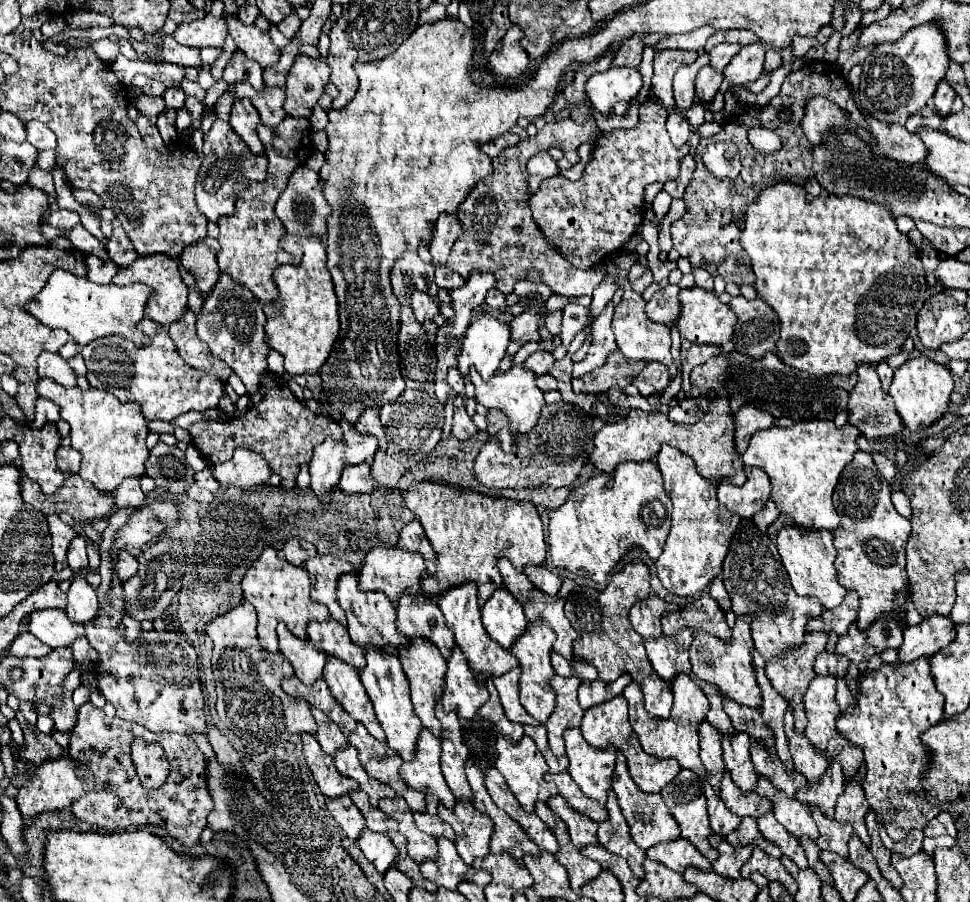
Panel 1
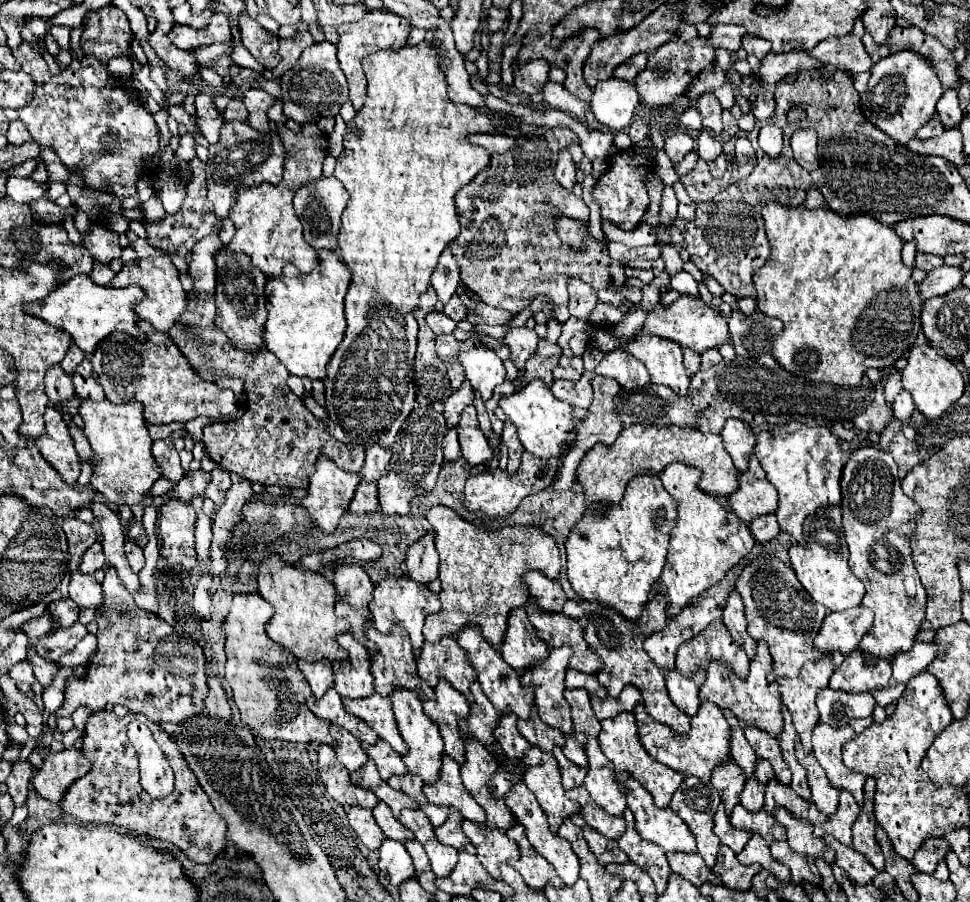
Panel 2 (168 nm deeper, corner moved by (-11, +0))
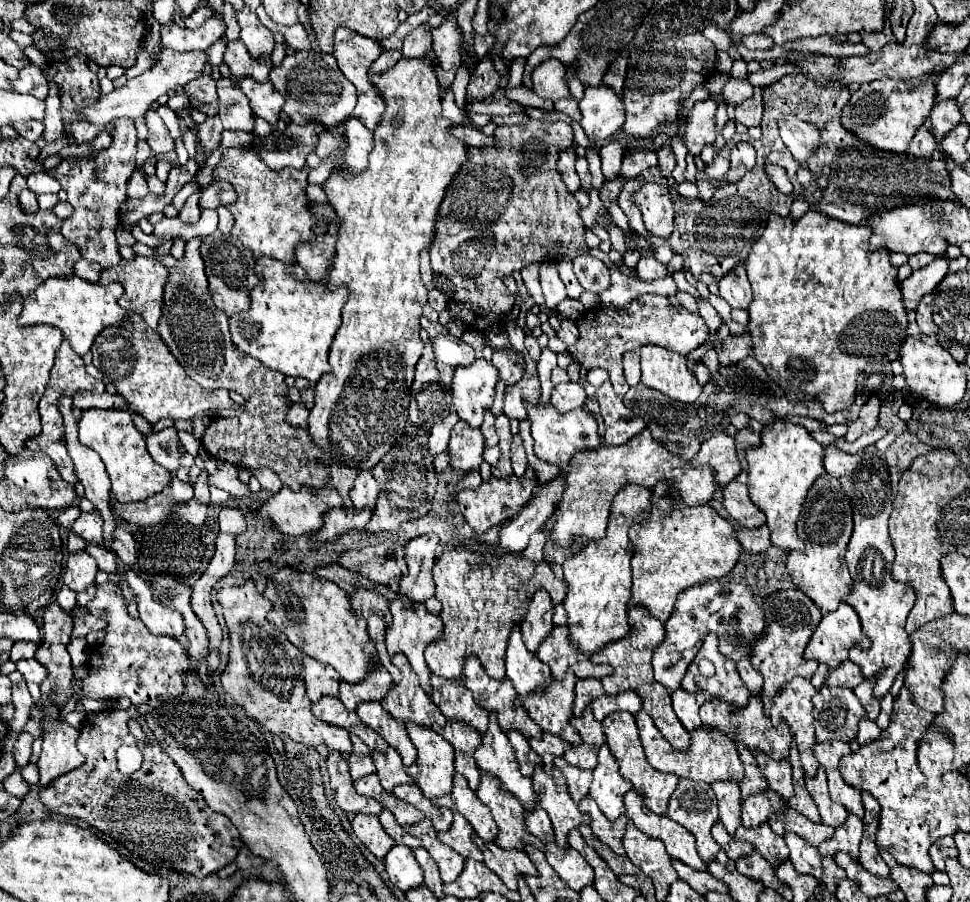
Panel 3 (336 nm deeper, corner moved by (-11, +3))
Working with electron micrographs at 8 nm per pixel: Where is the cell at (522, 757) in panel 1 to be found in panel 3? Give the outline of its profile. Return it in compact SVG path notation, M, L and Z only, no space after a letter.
M537 767L533 773L533 787L535 793L541 799L541 807L547 811L553 829L555 829L555 841L561 847L569 847L567 843L567 833L571 829L577 829L583 823L589 823L589 815L581 813L571 799L567 791L565 777L559 769L553 769L551 775L543 771L543 767Z

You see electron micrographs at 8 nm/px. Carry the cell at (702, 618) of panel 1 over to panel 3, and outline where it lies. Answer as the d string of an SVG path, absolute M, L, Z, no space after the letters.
M707 635L707 641L703 643L701 651L697 653L697 659L687 669L687 675L683 677L681 687L685 691L689 691L689 693L703 691L711 699L721 699L721 701L725 701L727 705L731 705L735 709L743 709L743 705L747 705L747 701L749 701L749 691L743 685L743 681L739 679L735 663L719 653L719 649L717 649L717 637L715 635Z

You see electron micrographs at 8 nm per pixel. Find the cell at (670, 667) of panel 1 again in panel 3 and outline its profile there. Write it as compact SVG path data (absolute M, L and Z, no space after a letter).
M677 689L671 693L673 697L673 711L677 713L679 721L683 723L683 727L691 733L693 729L699 729L701 727L701 721L699 721L699 707L707 701L705 695L699 695L699 693L687 693L683 689Z

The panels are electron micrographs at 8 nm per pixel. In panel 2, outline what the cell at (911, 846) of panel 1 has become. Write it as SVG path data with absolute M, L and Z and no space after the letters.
M927 838L921 848L915 852L911 864L921 870L921 872L929 872L933 874L935 872L935 866L941 858L945 858L945 854L949 852L949 844L945 838Z

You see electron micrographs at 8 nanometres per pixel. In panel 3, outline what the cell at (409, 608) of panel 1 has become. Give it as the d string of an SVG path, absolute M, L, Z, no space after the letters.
M433 675L431 687L433 687L431 699L447 719L467 721L469 725L475 725L475 729L481 735L487 731L489 713L475 705L471 691L461 681L447 681Z

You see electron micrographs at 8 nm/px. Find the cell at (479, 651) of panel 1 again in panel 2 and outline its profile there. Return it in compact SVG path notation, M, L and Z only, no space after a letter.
M469 624L467 628L463 628L463 632L459 632L459 636L457 636L457 642L469 654L469 662L477 670L477 680L481 682L481 690L493 702L493 706L499 712L507 712L507 708L509 708L515 716L529 718L529 710L531 710L531 704L533 704L531 684L525 688L519 682L519 674L503 660L501 652L497 648L491 648L491 644L487 644L487 640L483 640L483 632L479 632L479 626Z

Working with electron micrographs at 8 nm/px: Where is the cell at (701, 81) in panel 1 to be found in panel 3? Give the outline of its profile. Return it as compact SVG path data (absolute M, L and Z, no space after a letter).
M707 99L695 103L687 117L687 127L685 127L685 145L689 149L689 155L695 159L701 155L705 145L711 145L715 141L715 111L717 111L717 101Z

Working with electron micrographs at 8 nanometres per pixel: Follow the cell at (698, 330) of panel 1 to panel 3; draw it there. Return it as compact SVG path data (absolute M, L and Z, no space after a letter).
M641 295L635 297L627 307L609 307L609 305L597 305L589 311L585 311L577 321L579 329L579 341L569 347L569 353L577 359L577 363L585 369L603 367L611 375L611 383L619 395L627 393L627 381L623 377L623 353L639 349L643 345L659 345L667 347L675 353L687 355L701 347L707 337L709 329L699 313L689 313L683 307L673 307L667 297L663 295Z

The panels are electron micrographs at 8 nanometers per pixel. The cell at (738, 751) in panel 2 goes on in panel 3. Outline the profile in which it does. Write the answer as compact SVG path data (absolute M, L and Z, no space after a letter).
M741 747L739 749L739 759L741 759L743 767L745 767L745 777L739 783L739 787L741 787L741 801L745 801L745 797L761 793L763 787L767 787L767 783L763 783L763 775L759 773L755 755L751 755L751 751L747 751L745 747Z

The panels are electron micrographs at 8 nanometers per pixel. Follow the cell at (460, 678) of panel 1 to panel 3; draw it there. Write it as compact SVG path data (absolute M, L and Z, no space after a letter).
M495 713L489 715L489 729L483 735L481 747L475 751L475 761L481 771L487 771L497 777L503 785L503 791L511 793L523 807L539 805L539 797L535 795L533 783L531 779L521 775L515 751L507 735L499 729Z

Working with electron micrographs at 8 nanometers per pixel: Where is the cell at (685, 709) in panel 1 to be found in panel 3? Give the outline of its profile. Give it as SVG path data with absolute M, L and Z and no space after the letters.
M639 711L635 715L635 721L639 727L645 757L657 771L673 773L677 777L685 777L685 779L693 779L693 781L705 781L705 783L715 783L715 781L739 783L743 779L743 763L739 761L737 747L735 747L735 743L731 743L729 737L723 737L719 731L709 731L705 727L695 729L691 733L691 747L687 751L679 753L667 743L667 739L659 733L659 729L655 727L655 723L651 721L651 717L645 711Z

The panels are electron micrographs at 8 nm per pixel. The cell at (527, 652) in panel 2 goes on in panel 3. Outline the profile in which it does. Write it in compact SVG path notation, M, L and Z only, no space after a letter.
M519 625L511 633L511 641L507 647L507 677L513 683L517 695L525 697L537 693L551 685L551 671L543 665L537 655L529 653L523 639Z

